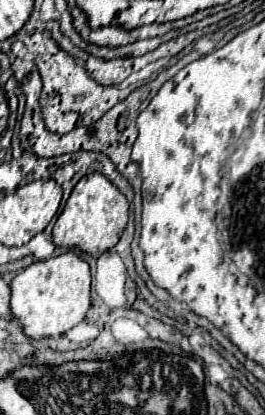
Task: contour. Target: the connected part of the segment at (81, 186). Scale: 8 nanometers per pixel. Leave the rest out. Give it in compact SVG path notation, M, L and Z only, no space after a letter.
M102 173L86 175L76 183L70 199L64 205L64 211L54 223L54 243L58 247L80 249L94 257L100 257L118 243L128 223L128 209L128 199L118 191L118 187L114 187L106 177L102 177Z

